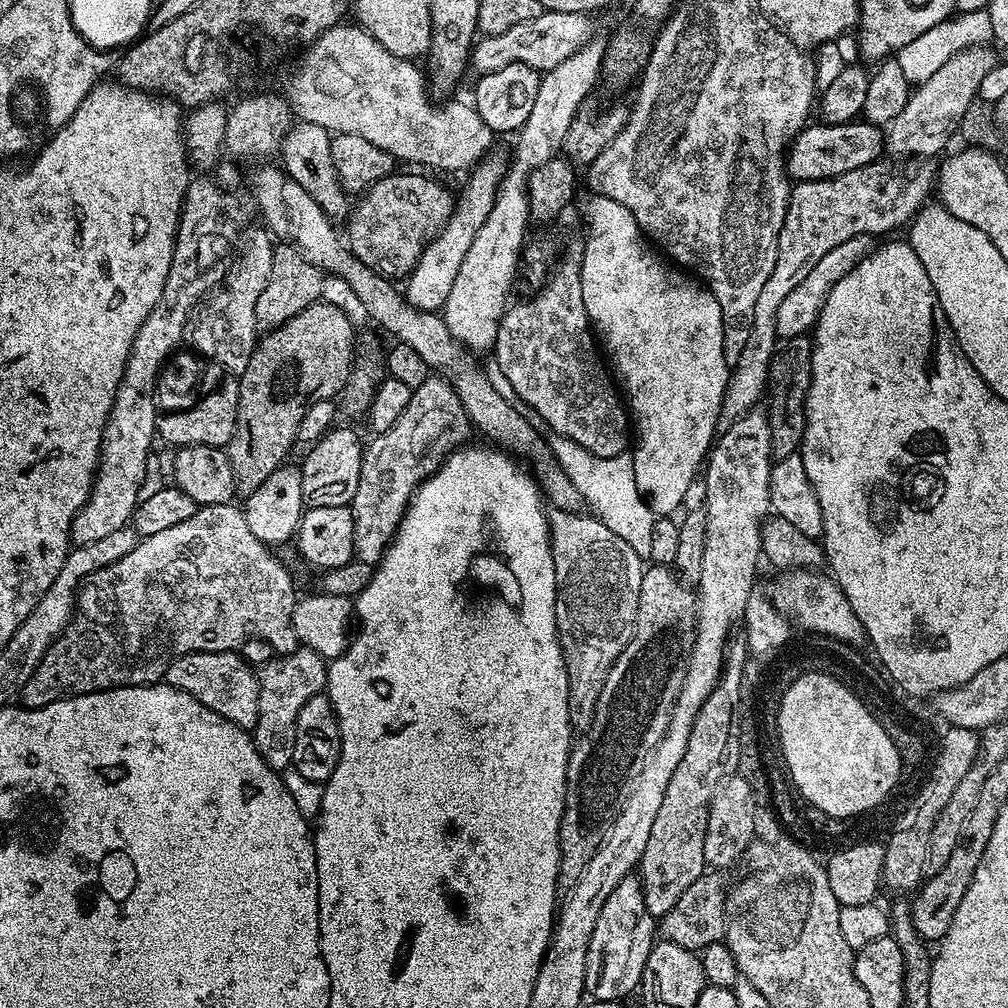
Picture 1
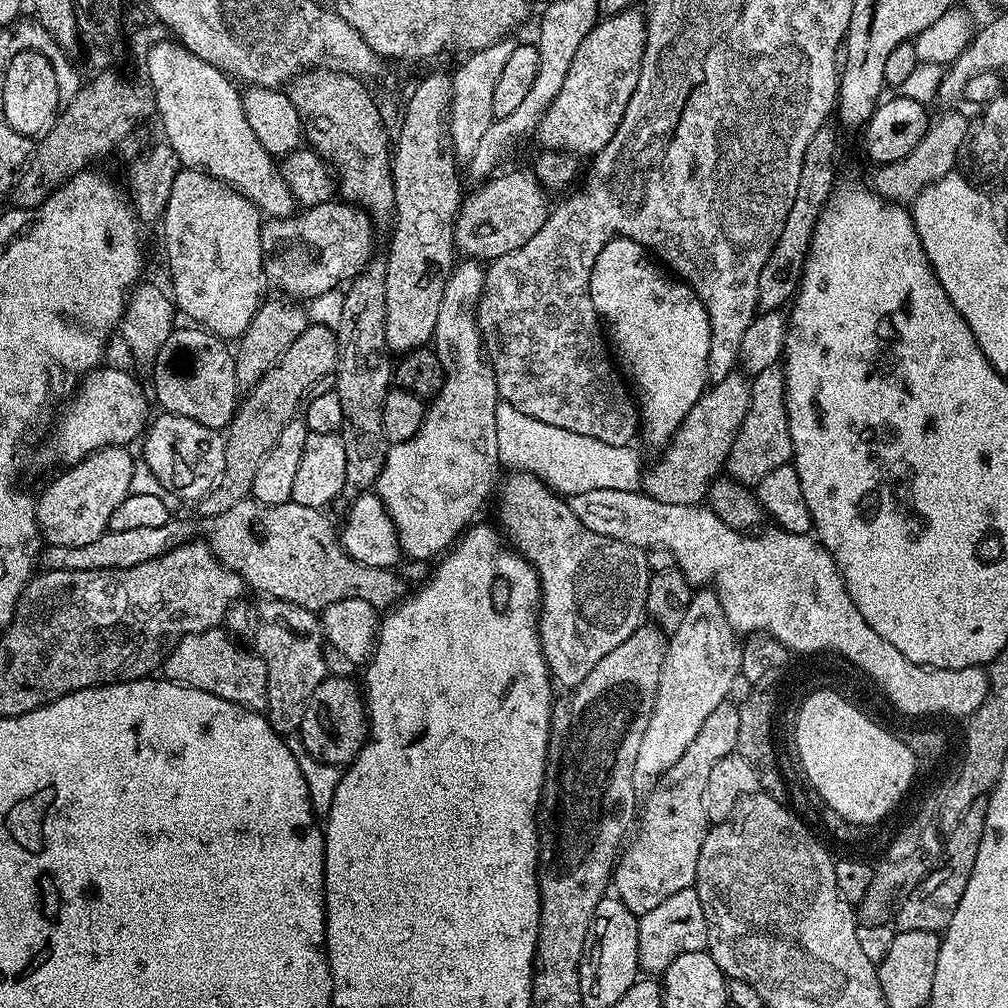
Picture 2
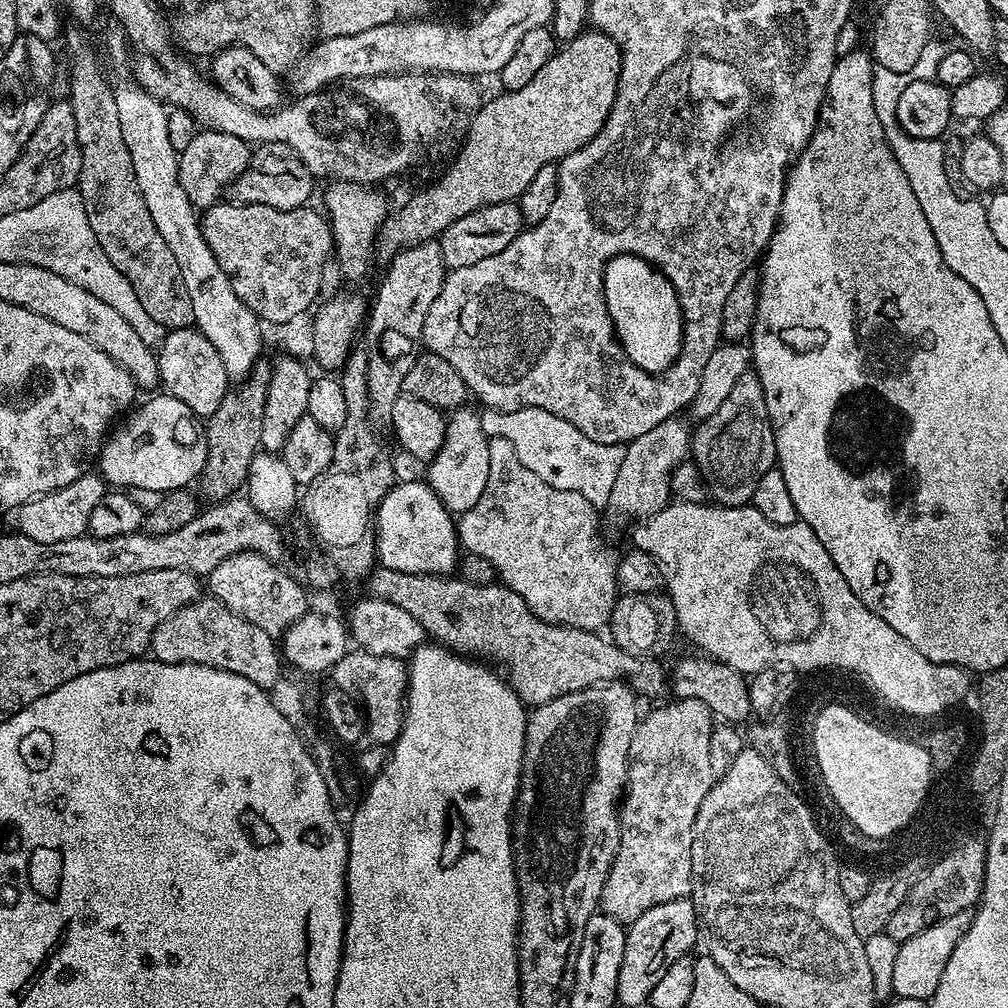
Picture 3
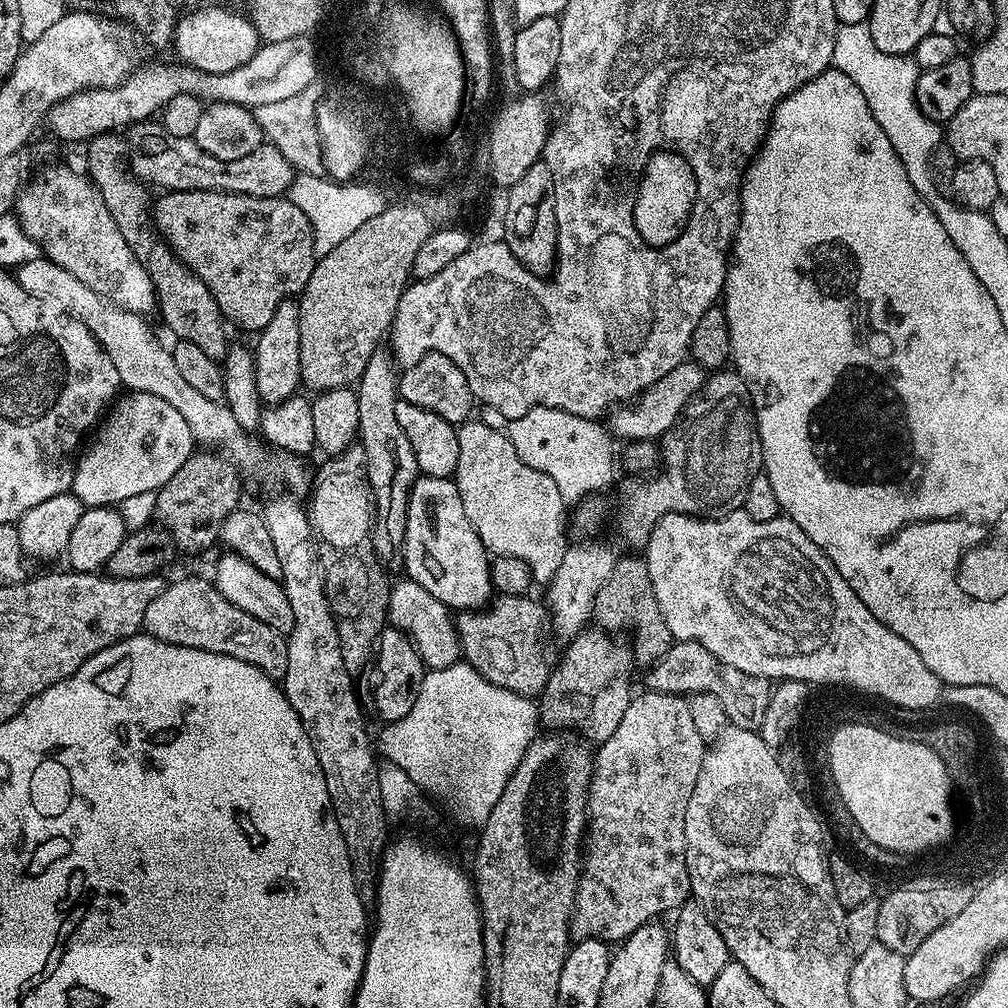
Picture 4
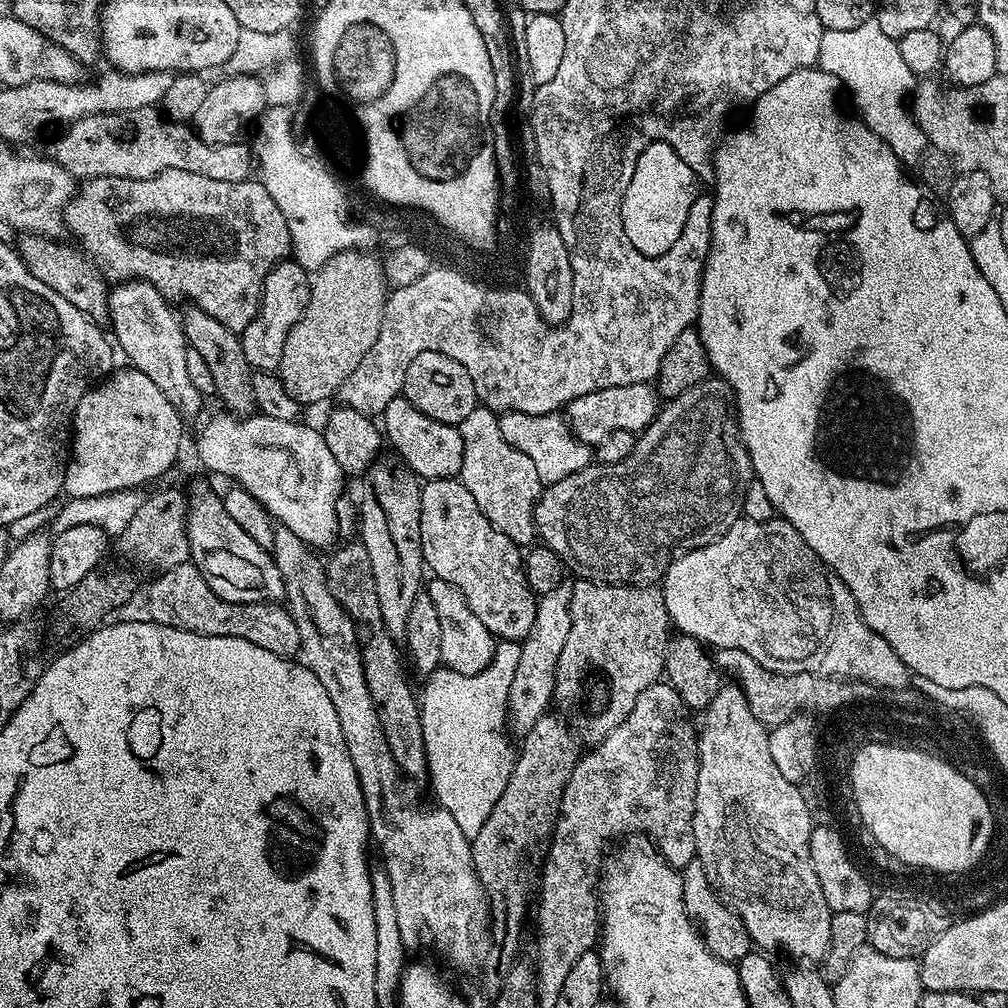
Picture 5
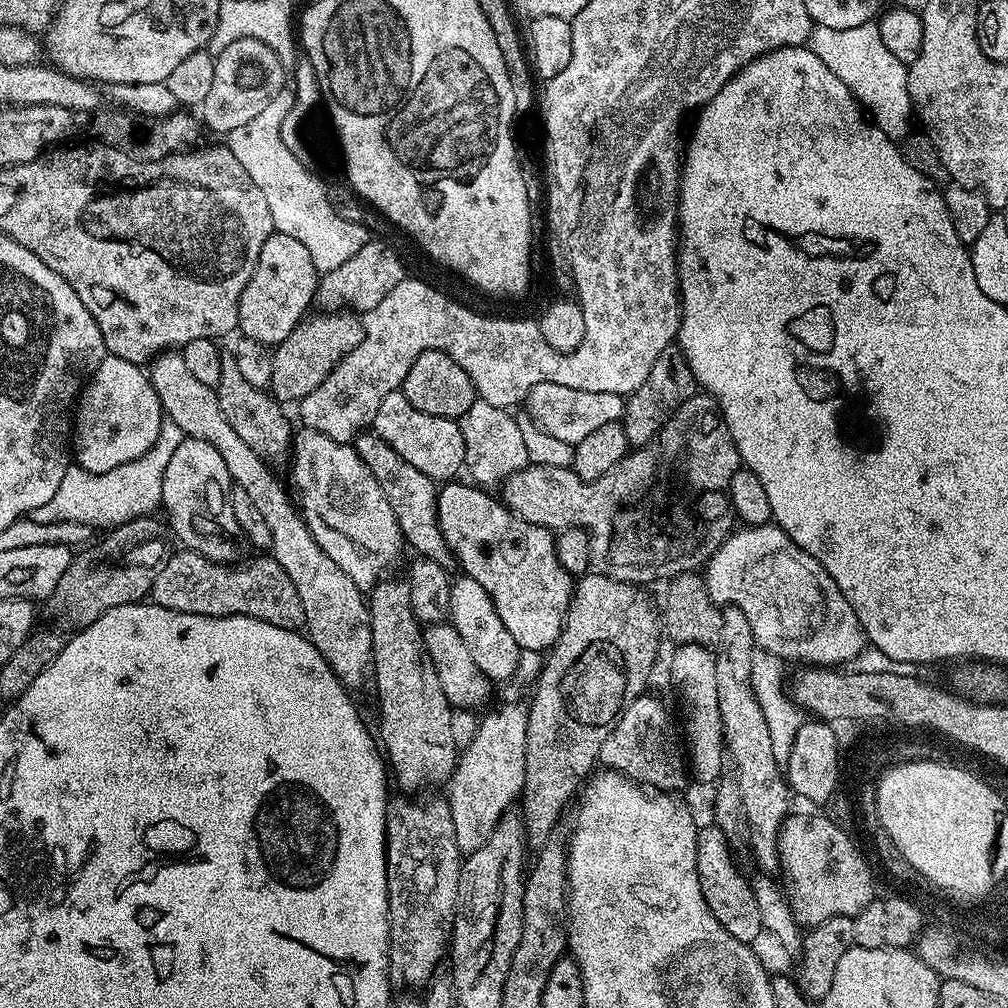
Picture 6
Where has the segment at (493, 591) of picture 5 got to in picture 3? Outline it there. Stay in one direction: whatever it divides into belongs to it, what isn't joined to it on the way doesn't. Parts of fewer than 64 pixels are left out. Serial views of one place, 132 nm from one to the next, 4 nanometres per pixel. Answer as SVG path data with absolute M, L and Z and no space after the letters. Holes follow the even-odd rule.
M423 479L403 480L393 484L382 502L376 505L374 539L379 563L402 574L446 576L455 573L462 545L453 513Z

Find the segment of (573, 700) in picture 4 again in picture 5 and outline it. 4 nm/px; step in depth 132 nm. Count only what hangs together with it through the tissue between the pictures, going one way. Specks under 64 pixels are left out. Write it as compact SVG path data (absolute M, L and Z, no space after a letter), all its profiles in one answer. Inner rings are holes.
M546 714L542 718L538 718L538 722L534 722L534 726L530 726L530 730L523 733L521 740L524 741L518 744L516 765L510 774L510 782L506 782L506 790L502 790L502 798L498 798L498 802L494 802L494 810L490 810L490 818L486 818L482 830L471 840L474 870L478 874L484 891L488 893L490 912L494 917L490 928L495 939L496 936L500 939L500 952L504 956L514 953L516 947L519 946L520 931L524 928L524 915L527 912L529 915L530 912L528 899L531 896L533 899L534 896L533 877L531 880L528 876L508 876L508 871L512 867L523 866L526 848L536 848L540 843L543 845L551 837L552 830L556 827L556 816L560 813L560 799L564 793L564 787L570 774L574 774L574 766L582 755L582 748L576 745L577 737L574 735L569 721L563 715L560 715L561 717L552 715Z

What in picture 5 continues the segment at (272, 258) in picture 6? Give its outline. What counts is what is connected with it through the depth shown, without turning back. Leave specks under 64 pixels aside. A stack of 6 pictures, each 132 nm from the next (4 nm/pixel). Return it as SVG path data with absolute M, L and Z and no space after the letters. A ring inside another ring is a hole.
M295 259L281 260L280 263L273 266L270 274L266 274L264 292L260 295L260 313L256 315L254 322L250 322L250 326L246 326L244 332L239 333L242 351L246 354L246 362L250 362L253 370L257 372L276 372L279 369L282 362L282 350L286 347L286 334L290 334L294 322L298 322L298 318L302 318L302 310L306 310L306 302L310 298L311 289L310 274L301 264L296 263Z

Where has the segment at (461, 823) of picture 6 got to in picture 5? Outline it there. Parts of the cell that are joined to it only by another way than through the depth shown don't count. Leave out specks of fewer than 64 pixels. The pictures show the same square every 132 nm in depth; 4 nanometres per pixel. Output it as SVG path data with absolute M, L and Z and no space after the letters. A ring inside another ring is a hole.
M563 582L549 593L541 595L536 602L536 617L530 634L520 644L518 667L514 670L514 682L510 682L508 699L508 723L511 731L523 734L549 711L556 694L556 667L570 634L570 598L572 584Z

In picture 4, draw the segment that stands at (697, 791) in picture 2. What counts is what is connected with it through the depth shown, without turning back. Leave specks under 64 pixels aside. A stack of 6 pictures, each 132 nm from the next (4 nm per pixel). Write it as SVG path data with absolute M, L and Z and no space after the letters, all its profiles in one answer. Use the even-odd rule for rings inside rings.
M644 690L644 693L633 695L626 706L626 714L622 714L622 722L618 722L618 730L610 734L595 749L592 761L592 781L588 787L588 826L586 829L586 847L582 852L582 871L580 884L576 887L576 907L572 909L570 932L576 940L602 940L605 942L623 942L634 930L643 924L660 918L663 912L675 913L681 904L690 900L692 883L686 866L686 806L690 806L690 794L694 794L694 782L698 782L698 770L702 770L706 741L694 727L694 717L690 715L690 706L683 696Z

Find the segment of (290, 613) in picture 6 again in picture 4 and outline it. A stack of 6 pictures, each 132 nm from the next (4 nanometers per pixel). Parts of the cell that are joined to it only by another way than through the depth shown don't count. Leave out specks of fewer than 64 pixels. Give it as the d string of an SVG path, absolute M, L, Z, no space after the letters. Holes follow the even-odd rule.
M188 576L173 584L163 585L158 598L146 606L143 631L167 644L186 646L194 650L210 650L226 654L251 664L257 664L267 676L283 678L288 665L288 641L278 630L266 626L254 614L246 614L216 588L211 579Z

